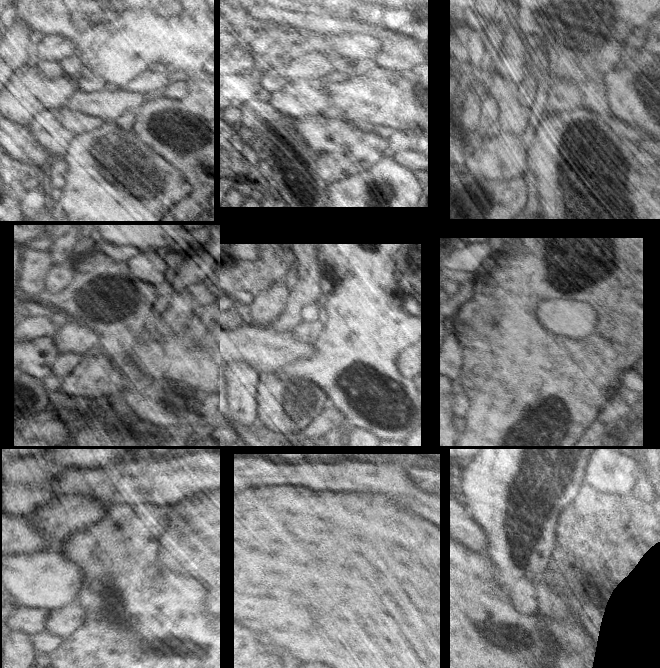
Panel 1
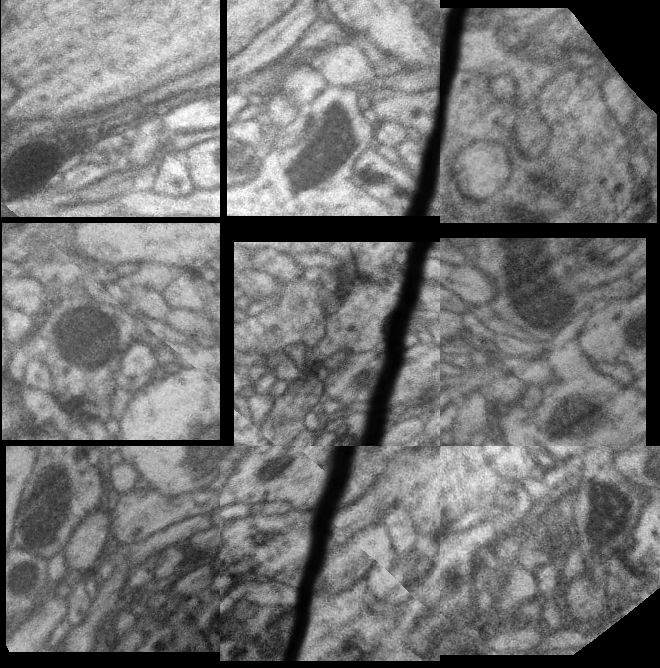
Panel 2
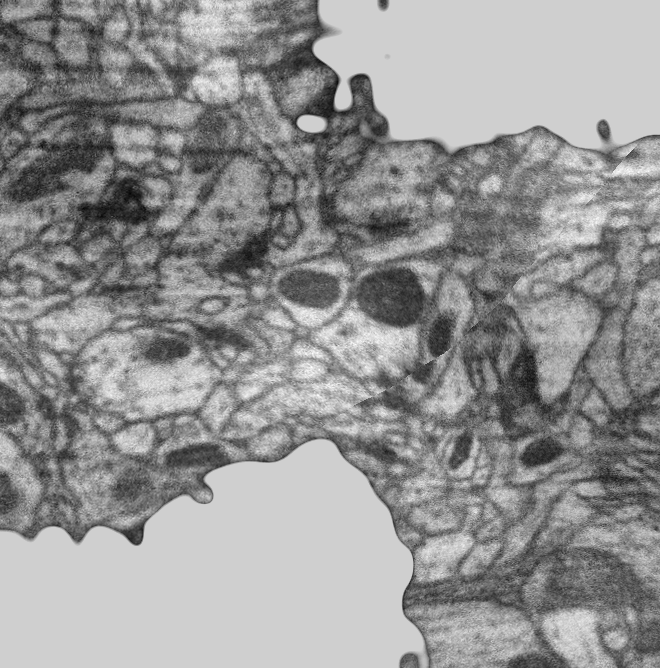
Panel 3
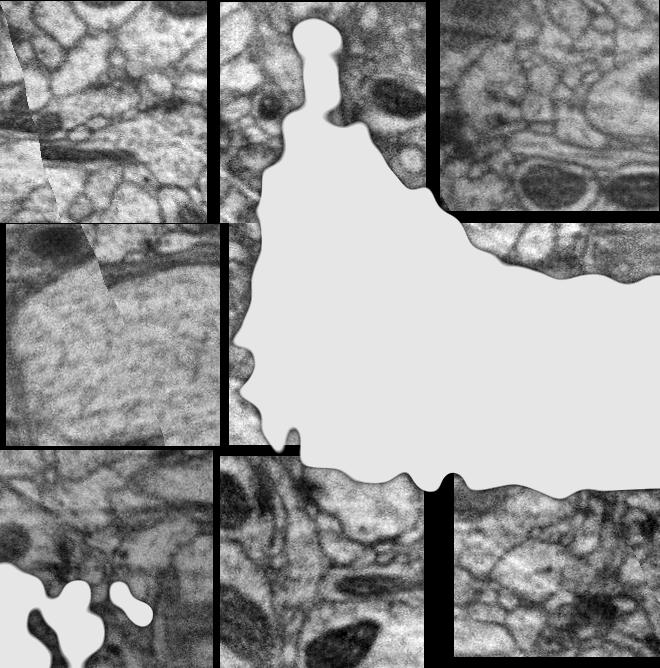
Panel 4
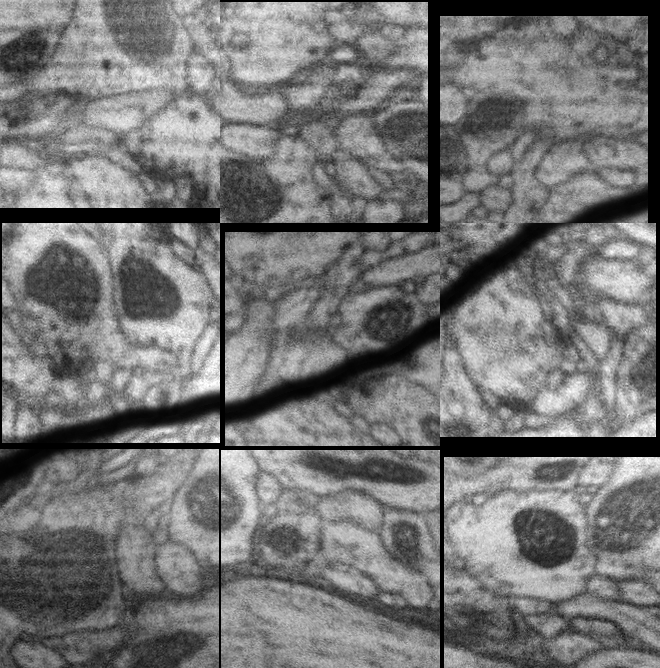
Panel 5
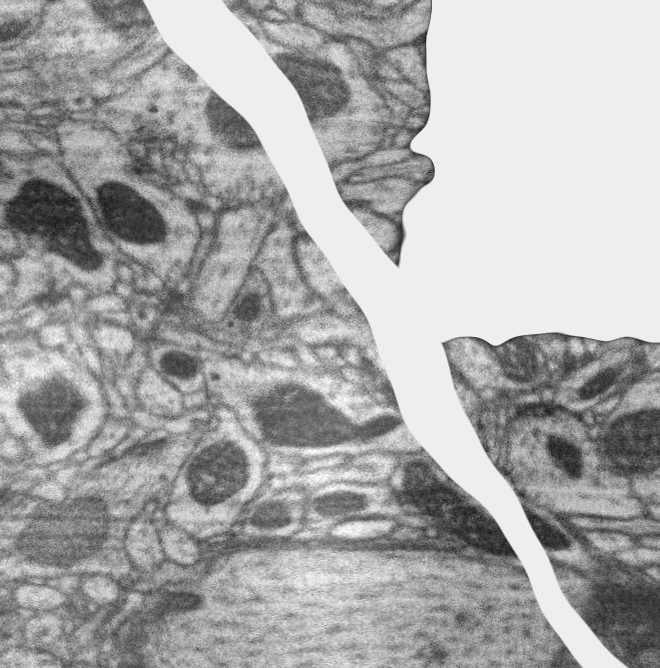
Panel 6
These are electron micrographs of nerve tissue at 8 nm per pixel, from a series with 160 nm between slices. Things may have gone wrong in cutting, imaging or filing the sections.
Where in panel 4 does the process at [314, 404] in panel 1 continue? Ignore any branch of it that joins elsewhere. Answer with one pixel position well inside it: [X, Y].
[178, 212]

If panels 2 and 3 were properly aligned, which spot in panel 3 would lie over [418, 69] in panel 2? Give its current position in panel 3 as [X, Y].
[534, 498]

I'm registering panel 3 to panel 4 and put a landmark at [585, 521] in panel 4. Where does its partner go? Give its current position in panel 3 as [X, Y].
[115, 217]

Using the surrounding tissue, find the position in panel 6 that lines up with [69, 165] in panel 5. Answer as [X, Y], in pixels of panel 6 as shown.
[49, 127]

